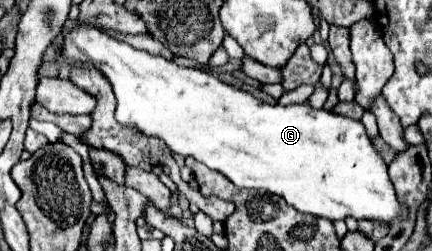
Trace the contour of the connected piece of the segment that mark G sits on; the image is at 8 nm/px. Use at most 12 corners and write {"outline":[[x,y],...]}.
{"outline":[[78,21],[116,119],[300,213],[408,217],[360,121]]}

